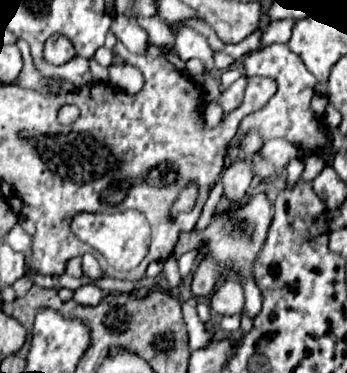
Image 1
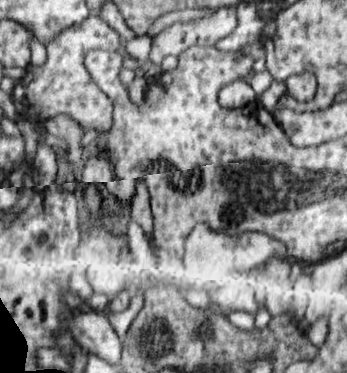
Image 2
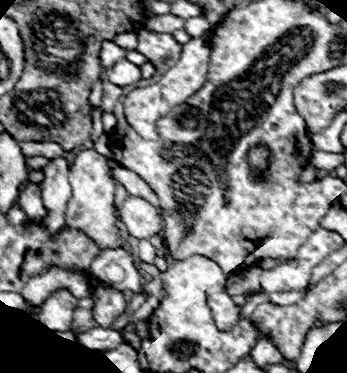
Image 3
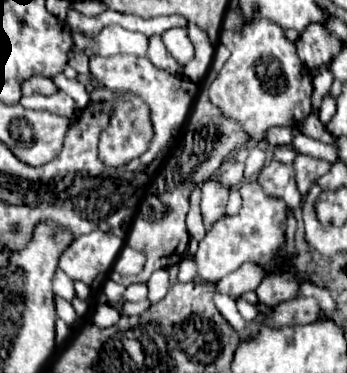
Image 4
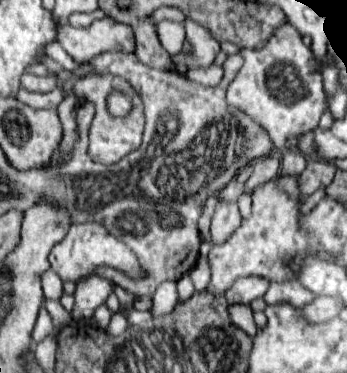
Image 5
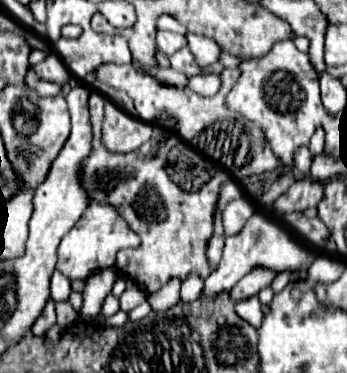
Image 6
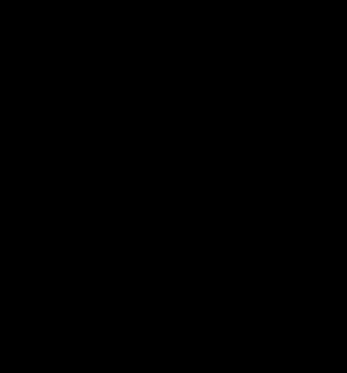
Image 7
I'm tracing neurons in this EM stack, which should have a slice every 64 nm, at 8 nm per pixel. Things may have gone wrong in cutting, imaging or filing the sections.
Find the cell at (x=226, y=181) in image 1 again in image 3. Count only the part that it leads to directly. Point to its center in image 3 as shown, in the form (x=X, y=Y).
(x=142, y=220)

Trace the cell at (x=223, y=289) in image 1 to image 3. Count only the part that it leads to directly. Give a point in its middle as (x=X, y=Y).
(x=56, y=192)

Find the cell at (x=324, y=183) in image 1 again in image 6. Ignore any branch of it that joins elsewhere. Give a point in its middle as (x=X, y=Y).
(x=300, y=195)

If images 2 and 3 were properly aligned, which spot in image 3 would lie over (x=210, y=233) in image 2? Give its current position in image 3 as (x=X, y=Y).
(x=164, y=125)

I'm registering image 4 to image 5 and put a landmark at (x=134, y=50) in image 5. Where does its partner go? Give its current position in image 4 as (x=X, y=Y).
(x=147, y=57)

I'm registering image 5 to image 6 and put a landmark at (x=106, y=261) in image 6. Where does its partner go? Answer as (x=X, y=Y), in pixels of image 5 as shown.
(x=98, y=272)

